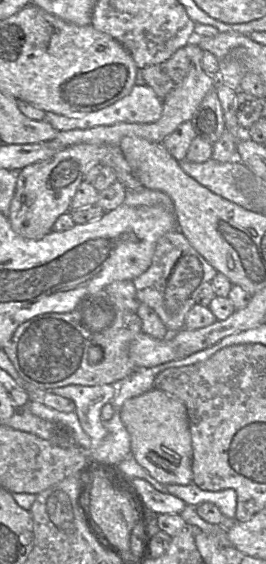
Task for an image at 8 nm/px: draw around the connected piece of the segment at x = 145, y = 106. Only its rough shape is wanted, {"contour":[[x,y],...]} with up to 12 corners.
{"contour":[[134,85],[108,107],[78,116],[46,113],[57,131],[154,123],[163,101]]}

